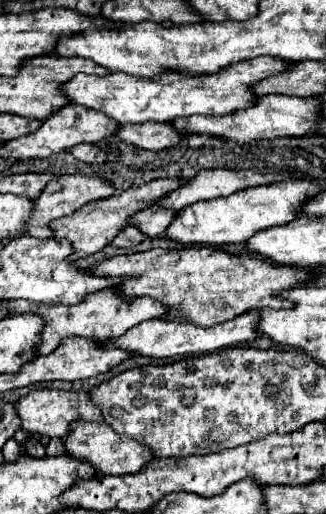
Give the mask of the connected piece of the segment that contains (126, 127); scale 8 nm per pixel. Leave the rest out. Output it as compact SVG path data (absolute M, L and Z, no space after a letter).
M145 122L142 124L121 124L115 132L119 140L133 144L143 150L163 150L177 146L181 134L177 134L171 123Z

